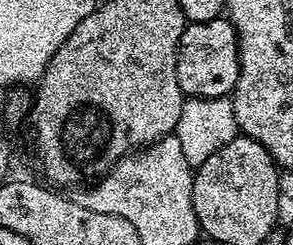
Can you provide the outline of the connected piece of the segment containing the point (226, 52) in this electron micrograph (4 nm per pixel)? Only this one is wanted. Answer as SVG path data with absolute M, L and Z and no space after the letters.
M224 16L210 21L186 24L179 39L177 52L177 78L186 98L215 99L228 97L239 79L239 51L237 29Z

